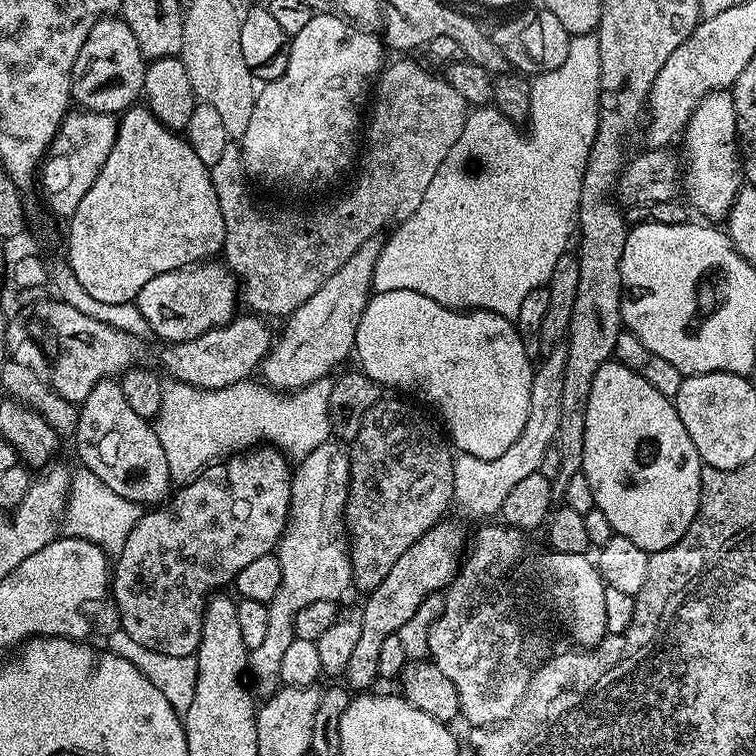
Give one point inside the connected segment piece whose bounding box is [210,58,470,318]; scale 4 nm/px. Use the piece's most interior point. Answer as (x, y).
(280, 259)

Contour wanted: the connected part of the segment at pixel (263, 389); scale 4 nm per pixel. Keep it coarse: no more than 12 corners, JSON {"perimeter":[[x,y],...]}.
{"perimeter":[[331,379],[277,394],[172,382],[154,427],[177,485],[265,444],[332,436]]}

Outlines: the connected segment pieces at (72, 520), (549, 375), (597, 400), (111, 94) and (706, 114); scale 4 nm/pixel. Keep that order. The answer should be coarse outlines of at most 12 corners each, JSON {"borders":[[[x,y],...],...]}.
{"borders":[[[72,472],[62,528],[119,554],[141,505]],[[567,347],[539,361],[528,413],[497,456],[455,457],[455,507],[499,513],[562,418]],[[594,374],[582,470],[650,554],[696,520],[702,461],[676,405]],[[119,15],[101,16],[72,94],[85,112],[123,114],[141,99],[146,58]],[[731,91],[682,133],[682,192],[723,221],[745,183]]]}

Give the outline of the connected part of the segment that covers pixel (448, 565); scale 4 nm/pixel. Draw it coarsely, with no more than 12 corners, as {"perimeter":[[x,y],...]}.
{"perimeter":[[434,525],[363,597],[342,680],[378,680],[382,642],[460,571],[464,528]]}

